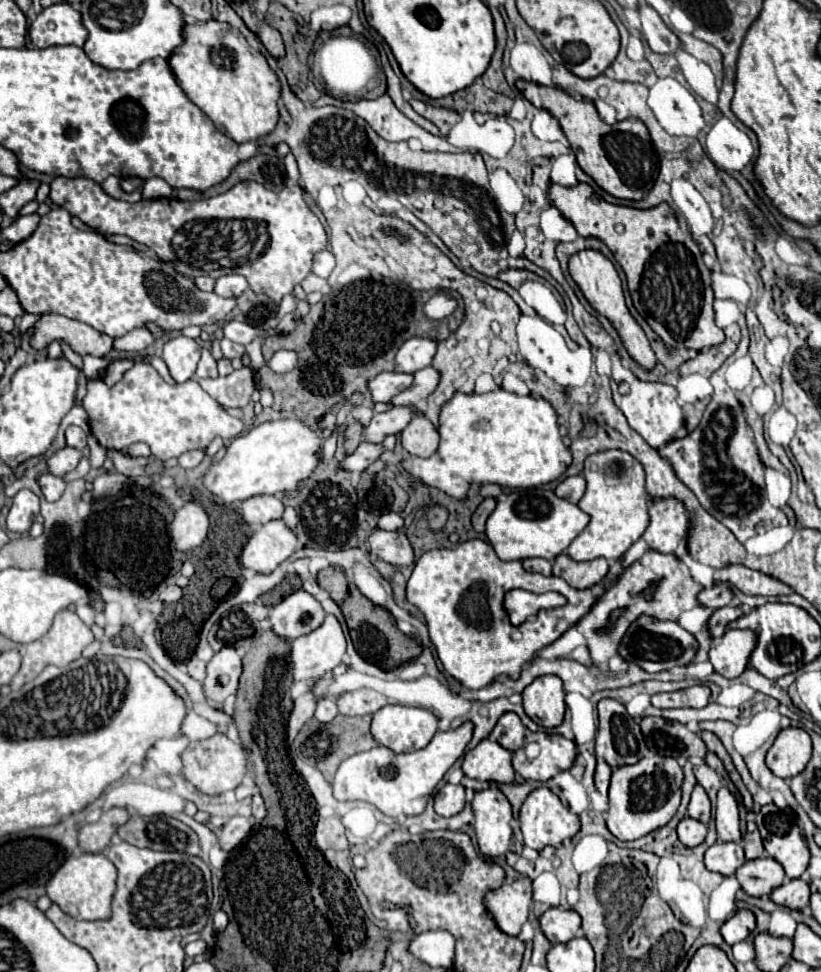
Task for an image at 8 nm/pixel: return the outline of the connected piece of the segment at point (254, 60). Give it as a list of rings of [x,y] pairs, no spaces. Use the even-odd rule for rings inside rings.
[[[209,20],[205,26],[185,24],[185,42],[173,50],[169,64],[189,100],[237,144],[257,142],[277,126],[281,82],[265,56],[253,50],[231,24],[217,20]]]

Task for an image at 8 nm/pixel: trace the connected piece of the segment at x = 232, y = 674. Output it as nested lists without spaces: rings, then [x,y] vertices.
[[[223,646],[207,664],[207,678],[203,682],[205,696],[223,708],[223,702],[237,692],[241,676],[241,658],[233,646]]]

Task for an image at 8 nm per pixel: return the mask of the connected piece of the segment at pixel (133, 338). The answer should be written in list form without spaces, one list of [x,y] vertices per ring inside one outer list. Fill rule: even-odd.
[[[135,328],[133,332],[127,332],[125,336],[115,340],[115,350],[123,350],[123,352],[129,352],[129,354],[139,354],[147,346],[151,346],[153,342],[155,342],[155,336],[149,330]]]

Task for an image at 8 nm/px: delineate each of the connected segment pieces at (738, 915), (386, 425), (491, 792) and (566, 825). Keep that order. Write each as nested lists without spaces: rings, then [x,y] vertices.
[[[747,908],[737,910],[723,926],[721,926],[721,934],[725,938],[727,944],[735,944],[741,942],[745,938],[749,938],[749,934],[755,930],[755,914]]]
[[[391,408],[387,412],[375,414],[371,424],[365,428],[365,438],[369,442],[383,442],[387,434],[401,432],[413,416],[415,416],[413,408]]]
[[[491,786],[477,790],[473,798],[473,826],[477,832],[479,850],[493,858],[511,848],[511,804],[507,796]]]
[[[537,788],[527,796],[525,804],[521,806],[519,826],[525,838],[525,846],[541,852],[545,846],[559,846],[565,838],[575,836],[579,832],[579,816],[573,814],[567,806],[563,806],[549,788]]]

